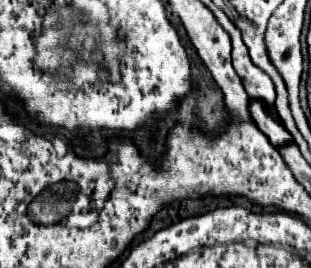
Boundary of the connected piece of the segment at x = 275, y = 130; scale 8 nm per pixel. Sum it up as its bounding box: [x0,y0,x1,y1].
[249,99,293,147]

